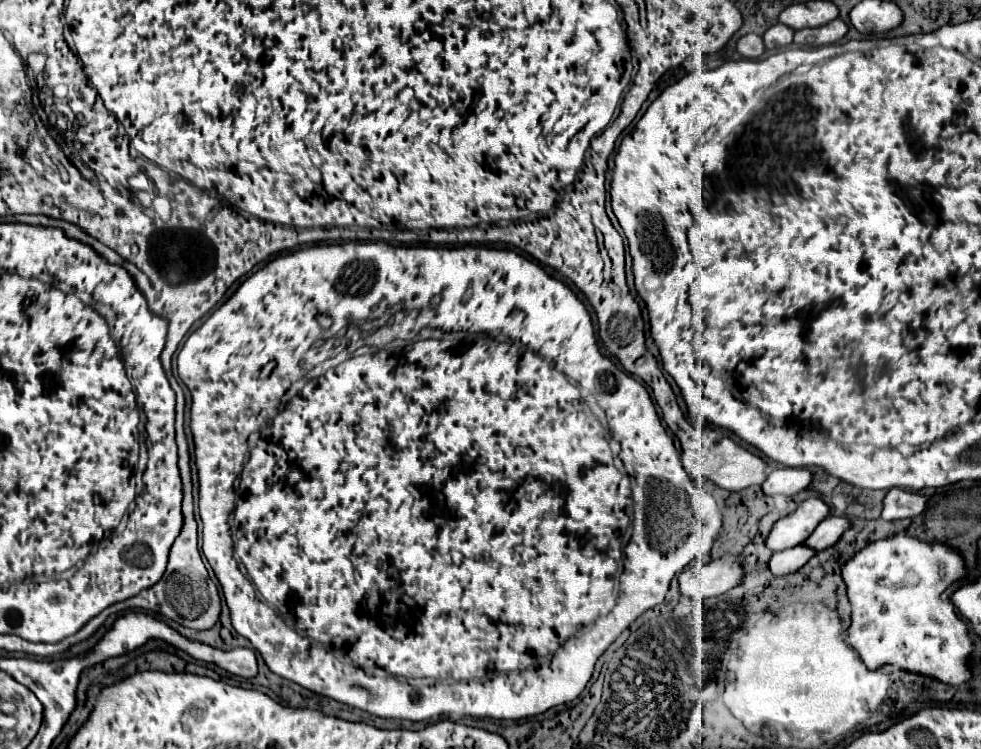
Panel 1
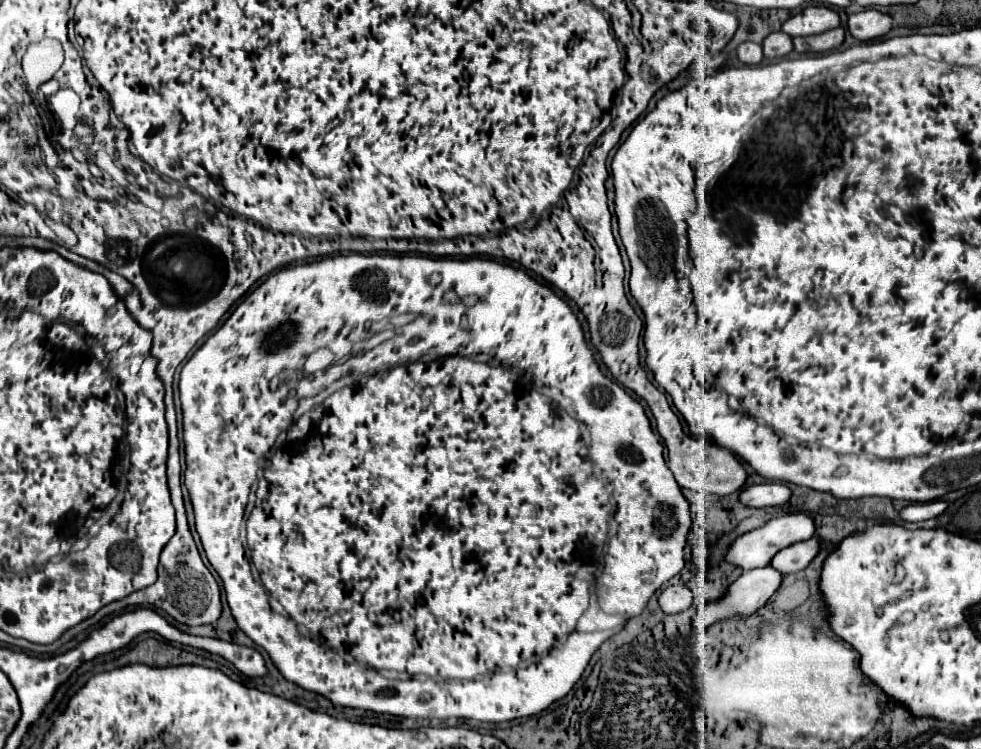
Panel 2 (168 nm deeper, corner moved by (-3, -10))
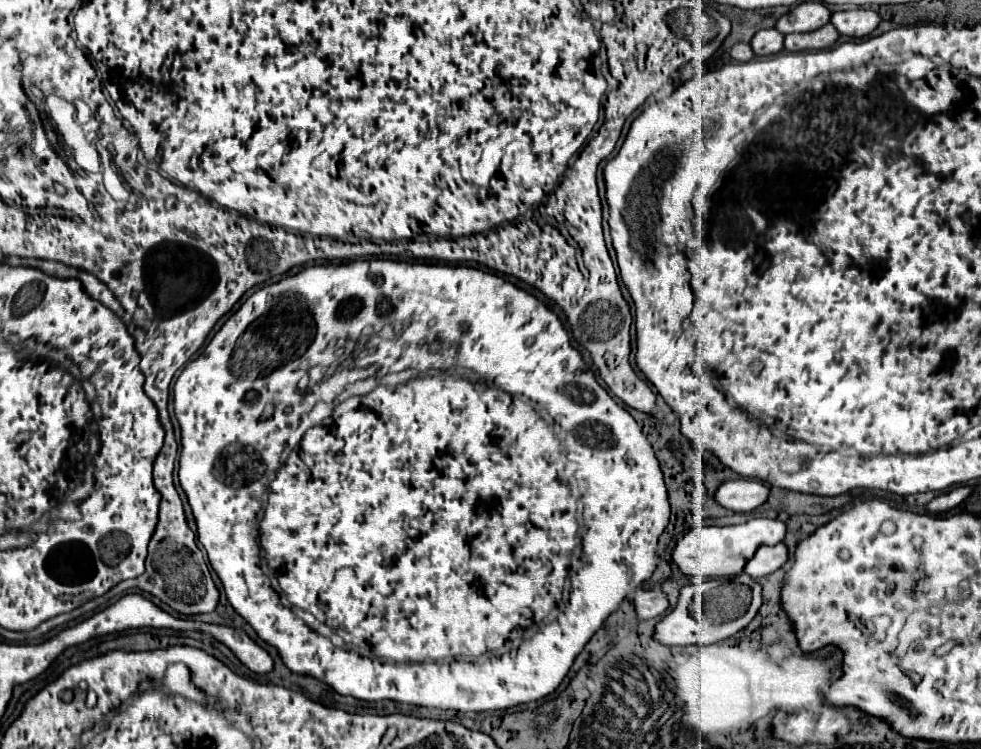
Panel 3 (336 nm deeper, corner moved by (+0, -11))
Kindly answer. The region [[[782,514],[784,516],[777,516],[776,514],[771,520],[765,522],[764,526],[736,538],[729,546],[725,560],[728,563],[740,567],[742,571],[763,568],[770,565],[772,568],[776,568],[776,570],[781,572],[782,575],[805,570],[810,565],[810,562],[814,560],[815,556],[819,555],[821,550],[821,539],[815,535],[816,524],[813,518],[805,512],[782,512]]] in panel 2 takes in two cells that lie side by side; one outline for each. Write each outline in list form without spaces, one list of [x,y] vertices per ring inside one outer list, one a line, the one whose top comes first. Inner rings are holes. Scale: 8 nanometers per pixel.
[[[782,512],[784,516],[777,516],[765,522],[764,526],[751,530],[747,534],[740,535],[734,540],[727,550],[725,560],[737,567],[742,571],[748,571],[755,568],[763,568],[770,566],[774,556],[787,546],[803,542],[803,540],[810,540],[816,533],[816,524],[813,518],[805,512]]]
[[[814,535],[810,540],[797,542],[780,550],[771,562],[782,575],[803,571],[821,550],[821,539]]]

